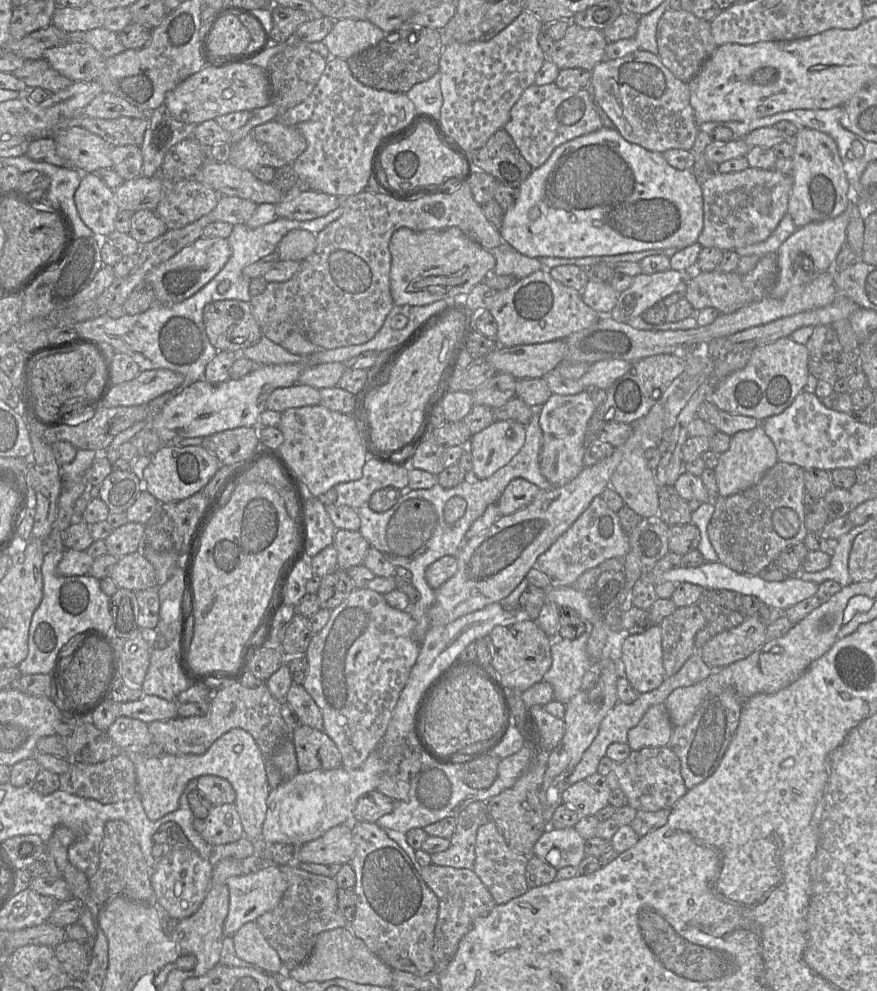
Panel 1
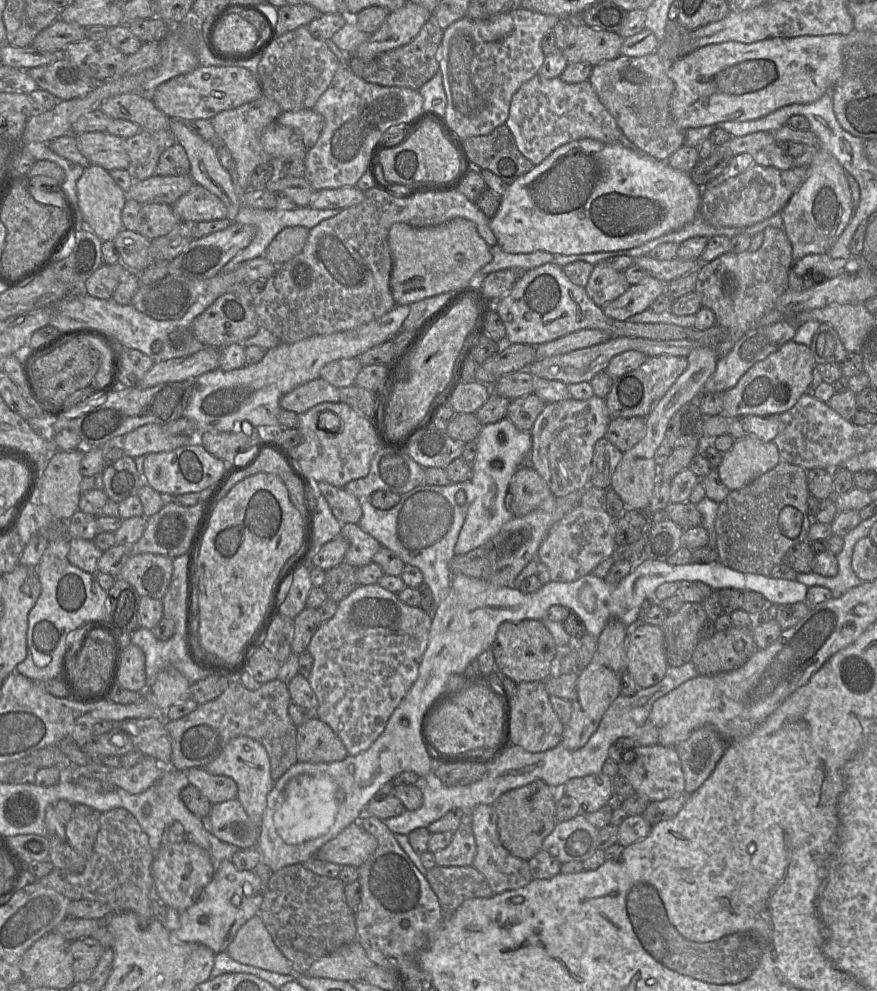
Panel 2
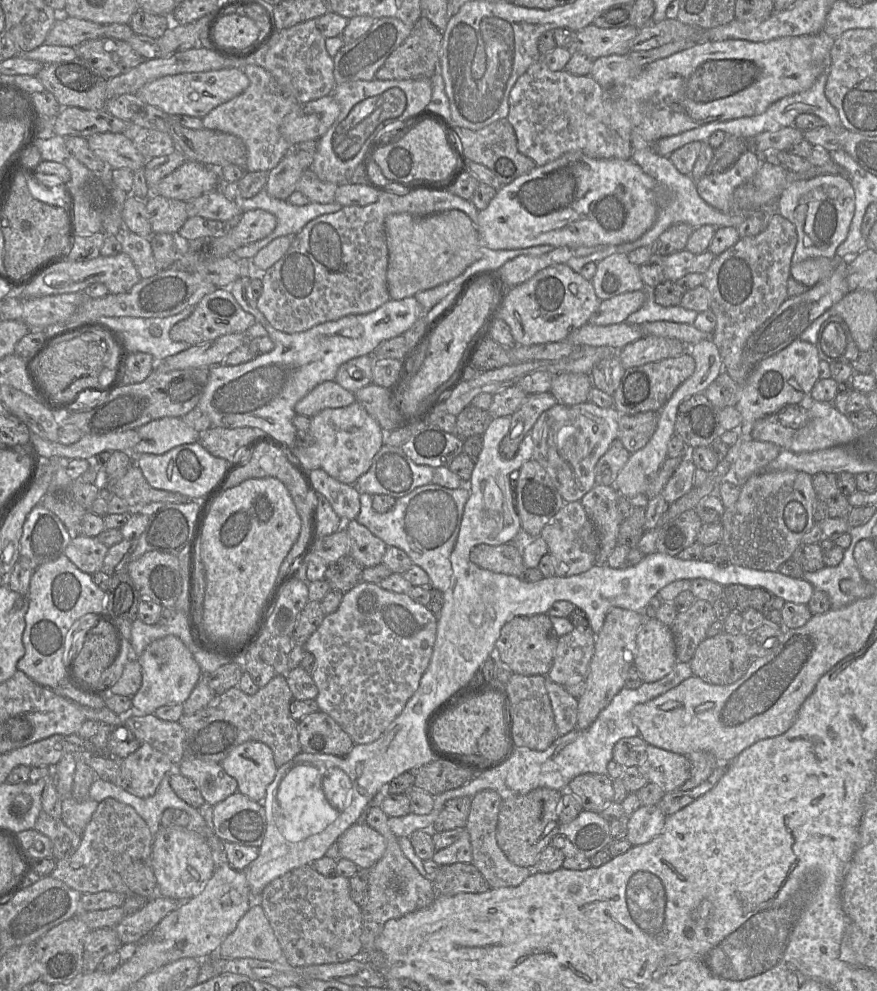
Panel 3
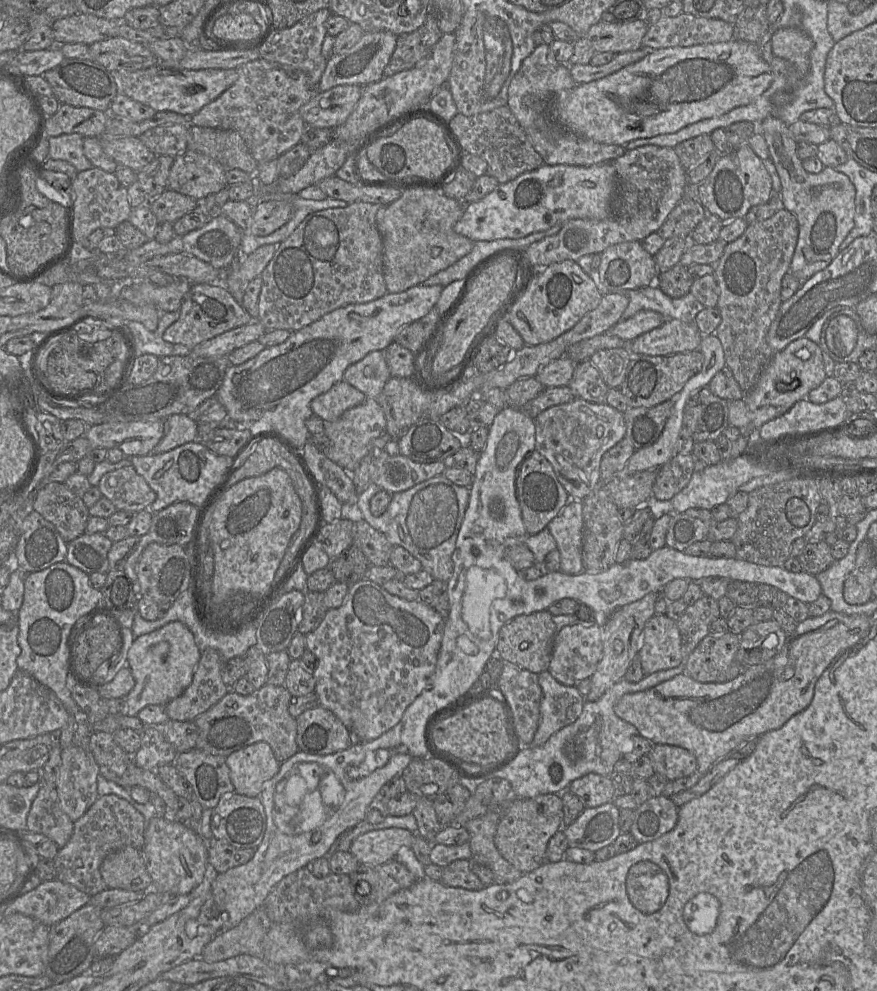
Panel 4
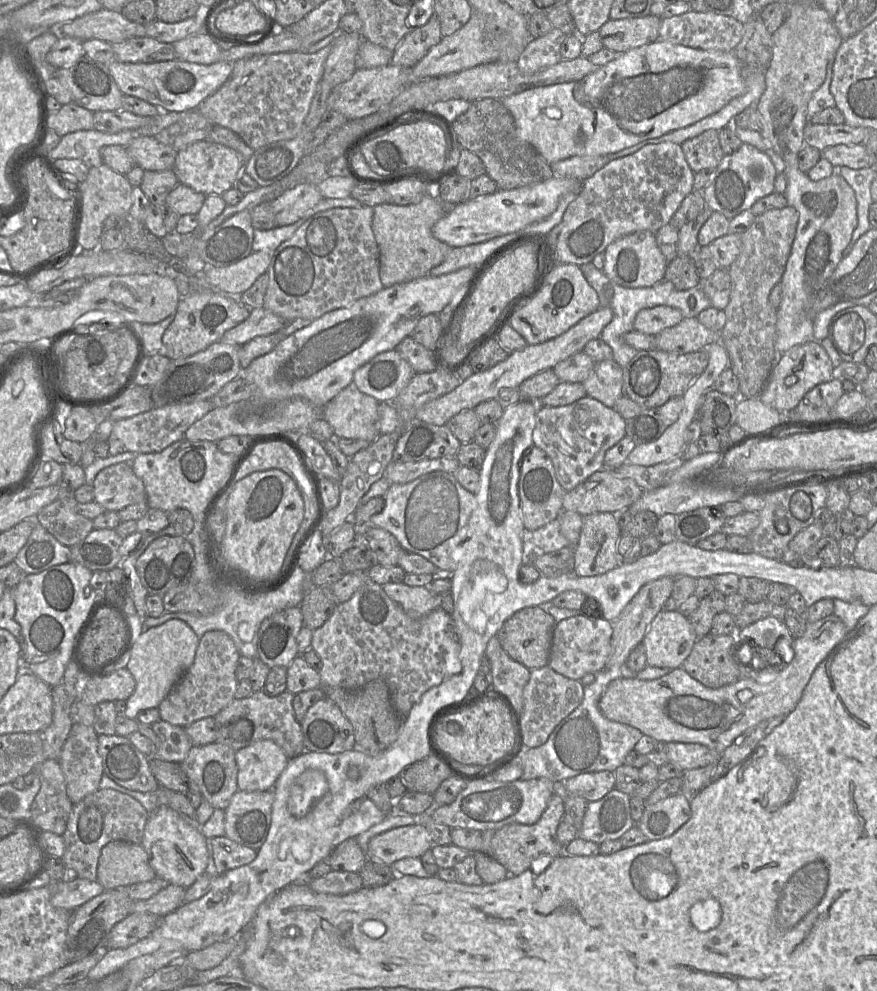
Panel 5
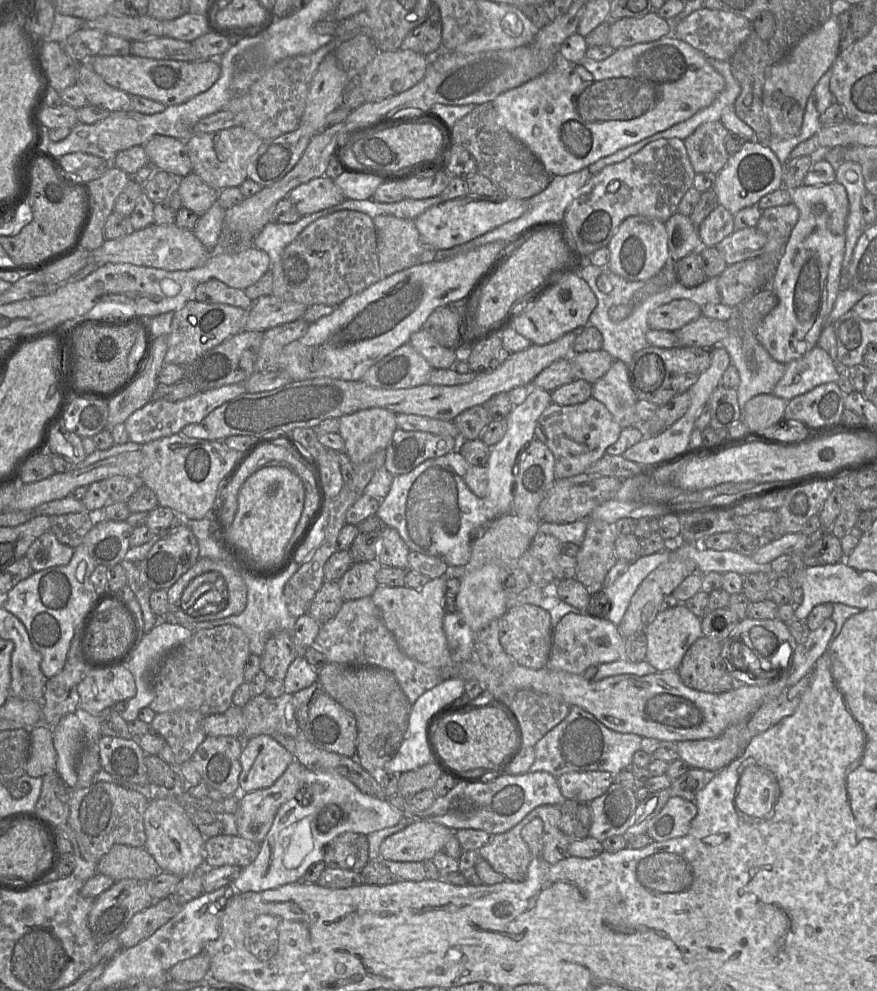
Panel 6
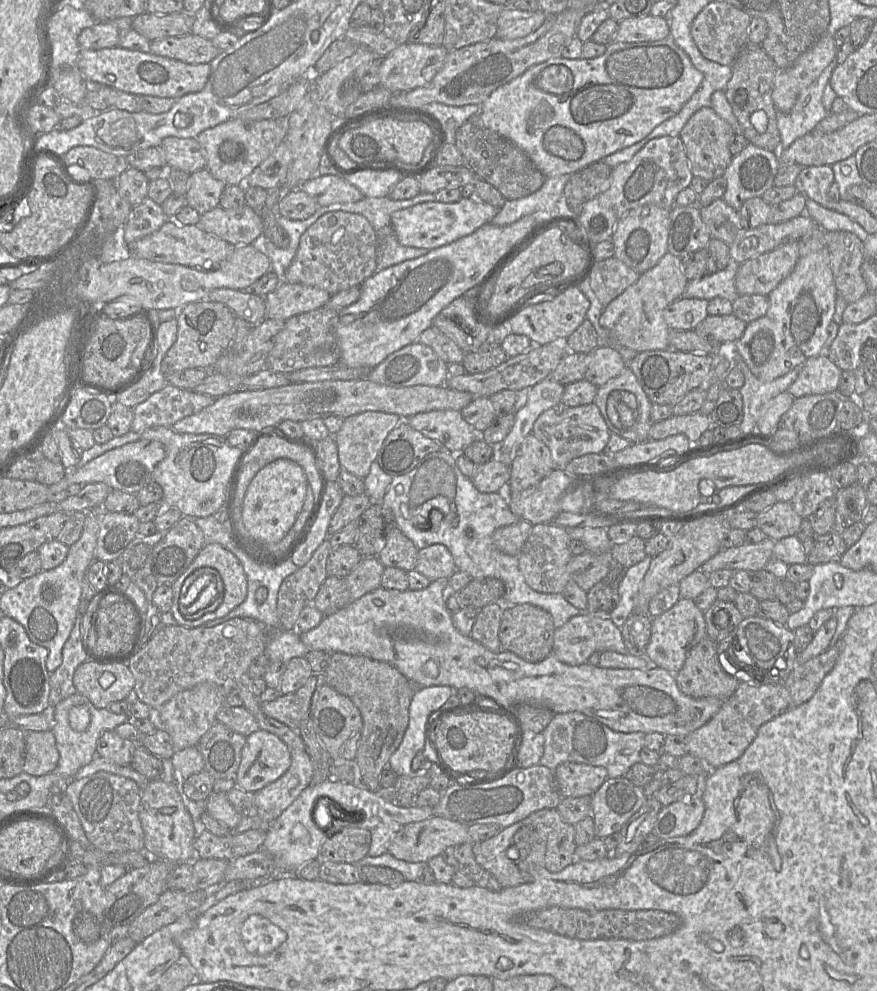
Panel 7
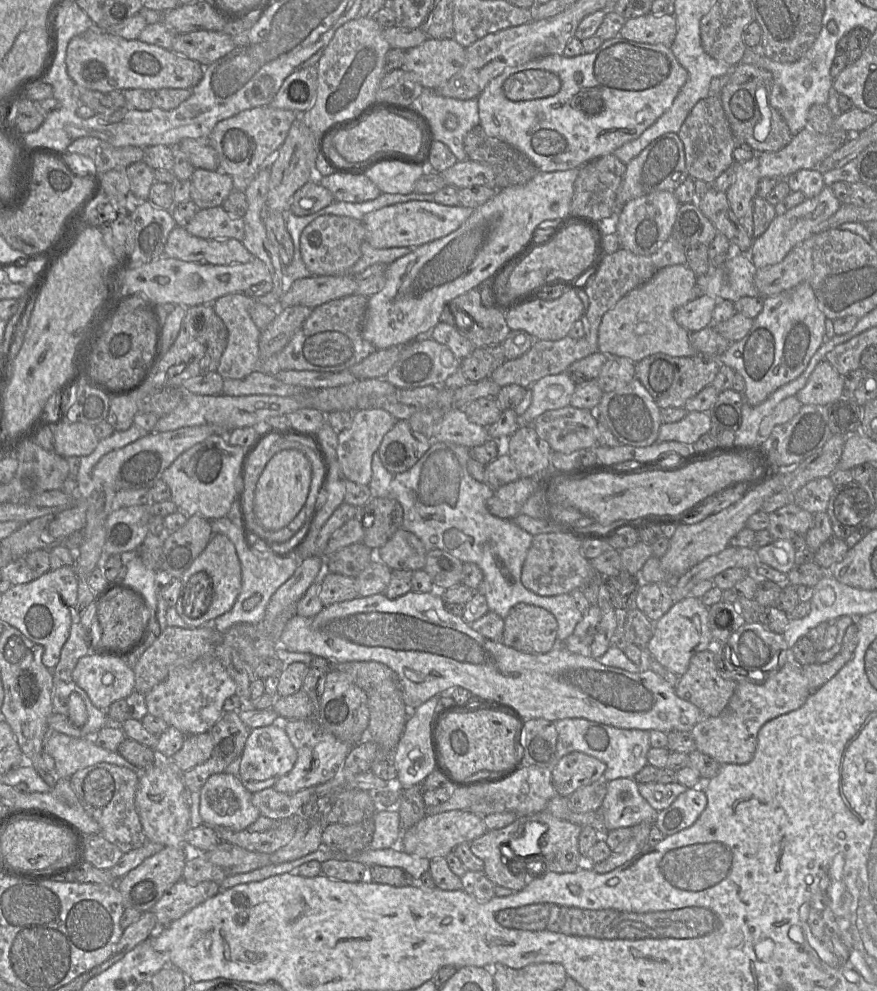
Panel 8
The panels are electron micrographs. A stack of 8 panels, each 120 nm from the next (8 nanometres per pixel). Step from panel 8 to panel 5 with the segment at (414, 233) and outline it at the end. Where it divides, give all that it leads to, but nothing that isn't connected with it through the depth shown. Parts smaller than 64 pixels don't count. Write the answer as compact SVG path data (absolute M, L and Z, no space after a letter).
M554 176L544 182L468 199L446 212L433 225L432 234L439 241L455 248L515 233L550 216L564 194L579 194L582 186L583 181L579 179Z

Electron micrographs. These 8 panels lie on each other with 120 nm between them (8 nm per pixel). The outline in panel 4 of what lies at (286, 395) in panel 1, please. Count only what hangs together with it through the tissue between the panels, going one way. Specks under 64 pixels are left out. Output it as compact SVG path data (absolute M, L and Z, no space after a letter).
M342 380L311 401L314 415L324 421L337 420L346 410L362 404L367 396Z

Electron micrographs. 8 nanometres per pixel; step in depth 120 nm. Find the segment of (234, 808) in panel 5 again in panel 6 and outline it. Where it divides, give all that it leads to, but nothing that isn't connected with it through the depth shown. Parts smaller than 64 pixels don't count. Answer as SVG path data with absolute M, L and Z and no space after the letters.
M293 760L272 786L249 793L241 793L239 807L235 813L237 835L247 840L261 843L269 832L278 809L294 798L304 786L304 769L306 768L301 763Z

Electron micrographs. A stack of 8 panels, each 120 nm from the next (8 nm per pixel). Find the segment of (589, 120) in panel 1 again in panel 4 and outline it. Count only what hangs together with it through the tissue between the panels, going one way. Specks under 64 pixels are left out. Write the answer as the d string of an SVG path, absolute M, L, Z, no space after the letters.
M550 45L536 46L526 57L508 89L507 106L527 134L533 148L544 164L589 167L612 162L624 155L625 146L598 143L577 136L560 127L553 119L553 103L559 94L577 86L569 72L569 65L559 63Z

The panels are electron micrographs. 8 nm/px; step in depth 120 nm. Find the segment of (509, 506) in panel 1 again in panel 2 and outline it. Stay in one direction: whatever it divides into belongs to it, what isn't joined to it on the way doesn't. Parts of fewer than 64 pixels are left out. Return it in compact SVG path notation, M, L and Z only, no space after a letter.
M522 465L517 469L508 492L511 494L510 511L514 517L525 516L548 504L555 497L531 465Z

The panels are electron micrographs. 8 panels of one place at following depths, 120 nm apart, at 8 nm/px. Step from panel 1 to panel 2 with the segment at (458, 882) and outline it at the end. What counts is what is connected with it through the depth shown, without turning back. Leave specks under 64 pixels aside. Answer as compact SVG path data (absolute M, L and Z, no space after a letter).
M438 866L427 870L426 879L437 895L444 919L466 900L495 894L486 878L471 866Z

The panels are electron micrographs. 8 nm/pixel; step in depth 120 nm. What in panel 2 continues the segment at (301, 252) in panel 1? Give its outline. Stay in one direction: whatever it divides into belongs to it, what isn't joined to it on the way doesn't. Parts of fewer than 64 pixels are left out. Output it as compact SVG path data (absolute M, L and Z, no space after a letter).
M303 226L284 228L273 238L263 256L275 265L292 259L304 248L309 230Z

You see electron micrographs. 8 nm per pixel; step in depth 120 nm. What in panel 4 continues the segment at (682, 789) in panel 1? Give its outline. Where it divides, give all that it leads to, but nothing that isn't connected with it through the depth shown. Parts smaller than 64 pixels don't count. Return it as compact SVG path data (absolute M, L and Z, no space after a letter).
M652 744L648 755L654 773L661 774L670 781L690 776L698 767L697 759L690 751L675 745Z

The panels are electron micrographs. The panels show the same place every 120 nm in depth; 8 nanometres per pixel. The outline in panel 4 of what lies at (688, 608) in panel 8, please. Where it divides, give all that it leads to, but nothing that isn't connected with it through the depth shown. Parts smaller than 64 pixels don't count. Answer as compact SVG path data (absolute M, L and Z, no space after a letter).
M655 614L644 627L638 655L645 676L684 663L677 622L665 614Z

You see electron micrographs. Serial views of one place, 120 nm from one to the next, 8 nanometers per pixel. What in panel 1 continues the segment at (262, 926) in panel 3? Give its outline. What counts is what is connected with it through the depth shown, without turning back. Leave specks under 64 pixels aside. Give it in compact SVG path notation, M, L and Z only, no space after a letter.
M256 921L244 924L232 939L235 954L240 960L254 964L268 974L285 970L278 953L267 942Z

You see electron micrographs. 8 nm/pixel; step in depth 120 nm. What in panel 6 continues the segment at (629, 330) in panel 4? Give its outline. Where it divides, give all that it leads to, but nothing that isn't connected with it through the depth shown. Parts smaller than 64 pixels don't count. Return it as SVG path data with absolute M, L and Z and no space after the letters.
M673 300L656 308L648 317L650 329L675 332L702 315L702 307L691 300Z

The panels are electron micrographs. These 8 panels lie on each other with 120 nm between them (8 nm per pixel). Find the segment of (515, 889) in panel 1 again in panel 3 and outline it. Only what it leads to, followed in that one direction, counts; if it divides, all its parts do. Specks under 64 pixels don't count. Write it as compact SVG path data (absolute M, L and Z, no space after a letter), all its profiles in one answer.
M483 790L472 797L466 830L470 835L472 864L479 870L490 888L514 887L520 885L532 869L512 864L498 846L496 829L502 798L494 790Z

